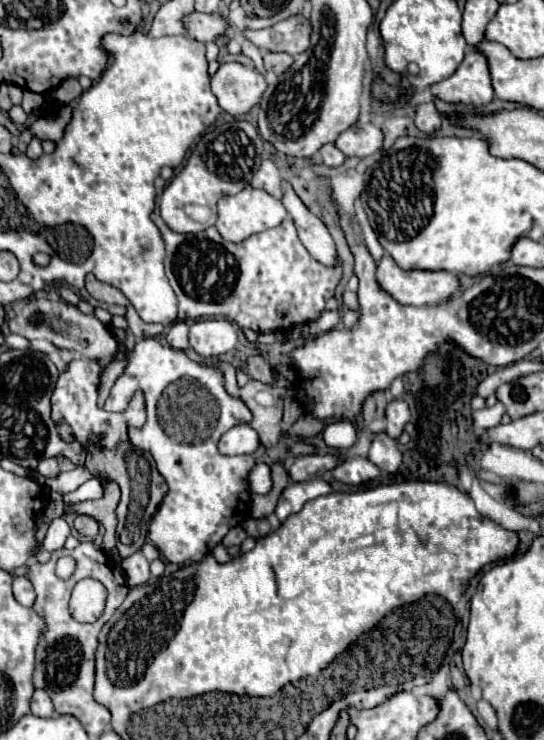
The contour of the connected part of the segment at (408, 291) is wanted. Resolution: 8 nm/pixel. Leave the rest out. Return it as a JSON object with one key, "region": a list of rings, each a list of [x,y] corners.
{"region":[[[384,253],[378,267],[376,267],[376,281],[392,299],[396,299],[402,305],[436,305],[440,301],[446,301],[452,297],[452,293],[458,289],[458,277],[448,271],[424,271],[424,269],[400,269],[396,261]]]}

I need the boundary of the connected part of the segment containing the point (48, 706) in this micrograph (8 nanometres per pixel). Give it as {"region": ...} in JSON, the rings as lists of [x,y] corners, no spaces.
{"region":[[[36,689],[32,703],[30,703],[32,715],[40,715],[40,717],[52,717],[56,715],[54,707],[52,707],[52,699],[48,697],[48,693],[44,689]]]}

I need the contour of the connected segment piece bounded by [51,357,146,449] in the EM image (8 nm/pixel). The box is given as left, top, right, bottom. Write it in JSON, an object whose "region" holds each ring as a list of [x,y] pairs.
{"region":[[[78,359],[68,363],[68,369],[60,373],[54,395],[51,397],[51,418],[56,425],[64,423],[70,425],[74,431],[76,441],[82,447],[106,447],[106,449],[118,449],[122,441],[128,441],[130,427],[142,429],[146,423],[146,405],[144,395],[136,391],[132,399],[128,401],[126,411],[122,413],[108,413],[106,409],[98,409],[98,387],[100,387],[102,367],[96,359]]]}

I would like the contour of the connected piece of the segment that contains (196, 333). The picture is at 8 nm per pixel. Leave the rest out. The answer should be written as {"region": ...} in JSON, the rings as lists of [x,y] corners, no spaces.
{"region":[[[202,319],[190,325],[190,347],[206,359],[232,351],[236,341],[236,327],[228,319]]]}

